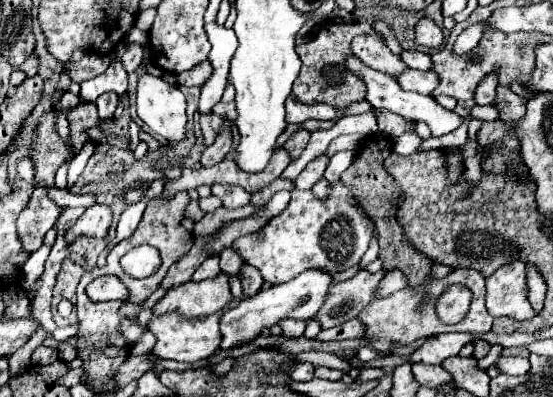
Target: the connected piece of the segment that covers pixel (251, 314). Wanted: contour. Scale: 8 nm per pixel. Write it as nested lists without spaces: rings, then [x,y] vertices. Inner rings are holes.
[[[307,269],[299,277],[287,281],[287,283],[267,287],[261,293],[241,301],[235,309],[229,309],[221,315],[221,321],[219,321],[221,323],[221,333],[223,333],[221,349],[229,349],[229,347],[235,347],[239,343],[251,341],[255,335],[261,335],[263,327],[269,329],[271,325],[277,325],[277,321],[283,319],[283,317],[303,319],[303,321],[313,319],[315,313],[325,303],[331,285],[333,285],[333,281],[327,273],[317,271],[317,269]]]

